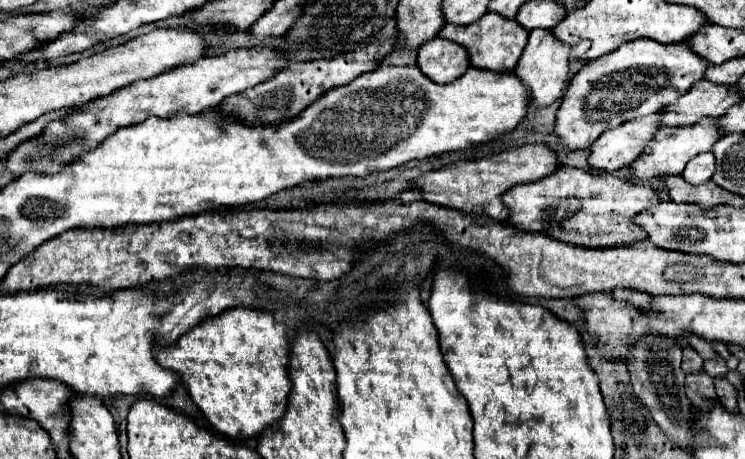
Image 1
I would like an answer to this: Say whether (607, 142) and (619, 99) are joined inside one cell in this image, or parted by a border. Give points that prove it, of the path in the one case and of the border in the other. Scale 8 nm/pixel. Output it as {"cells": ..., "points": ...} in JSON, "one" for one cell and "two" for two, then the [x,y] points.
{"cells":"two","points":[[590,148],[596,142],[596,139],[608,129],[618,127],[618,125],[626,121],[639,119],[640,117],[665,110]]}

